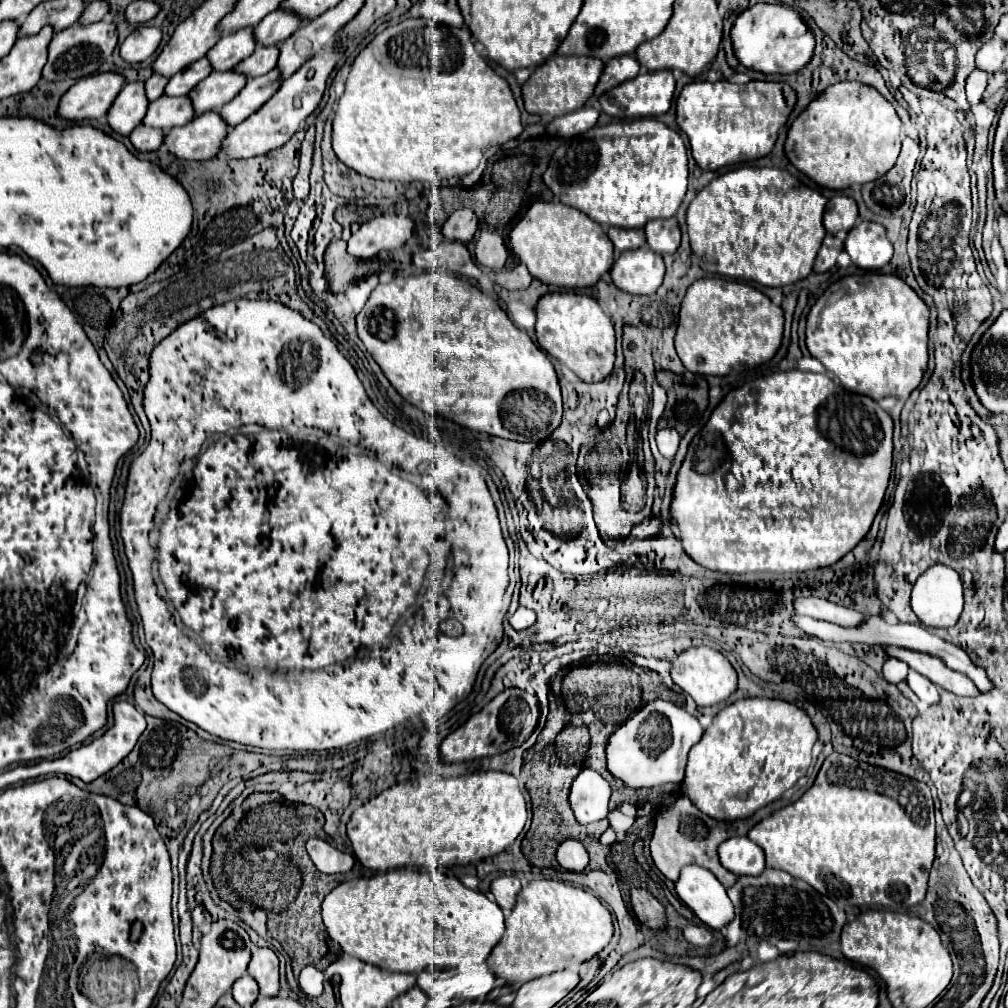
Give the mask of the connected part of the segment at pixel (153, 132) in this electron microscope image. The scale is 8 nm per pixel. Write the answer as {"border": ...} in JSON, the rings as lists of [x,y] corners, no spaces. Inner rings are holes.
{"border":[[[139,124],[129,134],[129,140],[131,140],[131,144],[135,146],[137,152],[153,152],[161,146],[163,132],[157,132],[157,128],[145,128],[143,124]]]}

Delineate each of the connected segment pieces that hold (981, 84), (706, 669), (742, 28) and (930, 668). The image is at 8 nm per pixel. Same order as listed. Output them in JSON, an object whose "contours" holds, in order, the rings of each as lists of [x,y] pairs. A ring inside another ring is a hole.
{"contours":[[[[973,70],[969,74],[969,78],[967,78],[967,102],[971,106],[981,102],[981,96],[985,92],[985,86],[987,86],[987,74],[981,72],[981,70]]],[[[689,648],[675,662],[671,676],[675,684],[679,684],[699,706],[713,706],[727,700],[737,690],[737,672],[731,662],[713,648]]],[[[753,4],[743,10],[731,28],[731,42],[737,60],[755,72],[763,74],[791,74],[801,70],[813,56],[813,32],[801,22],[801,16],[781,4]]],[[[885,646],[883,648],[889,656],[901,656],[901,660],[905,660],[909,664],[909,668],[913,668],[915,672],[919,672],[921,676],[929,678],[933,684],[957,694],[957,696],[979,696],[981,692],[977,690],[977,686],[963,674],[951,670],[945,666],[943,660],[925,654],[925,652],[915,652],[915,650],[907,650],[907,648],[897,648],[897,646]]]]}

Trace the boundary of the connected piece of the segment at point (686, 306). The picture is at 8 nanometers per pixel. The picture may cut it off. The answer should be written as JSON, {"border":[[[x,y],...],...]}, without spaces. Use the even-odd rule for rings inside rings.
{"border":[[[725,278],[695,280],[681,302],[675,350],[683,366],[701,376],[725,376],[769,360],[783,336],[783,310],[749,284]]]}

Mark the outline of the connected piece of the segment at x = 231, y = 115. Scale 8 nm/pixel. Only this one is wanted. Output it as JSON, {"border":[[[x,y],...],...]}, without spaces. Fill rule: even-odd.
{"border":[[[271,70],[265,76],[247,80],[247,84],[237,94],[237,98],[233,98],[229,104],[225,104],[225,108],[219,110],[221,118],[225,120],[229,128],[241,124],[253,112],[257,112],[273,96],[273,92],[277,92],[279,86],[281,86],[281,80],[279,80],[277,70]]]}

